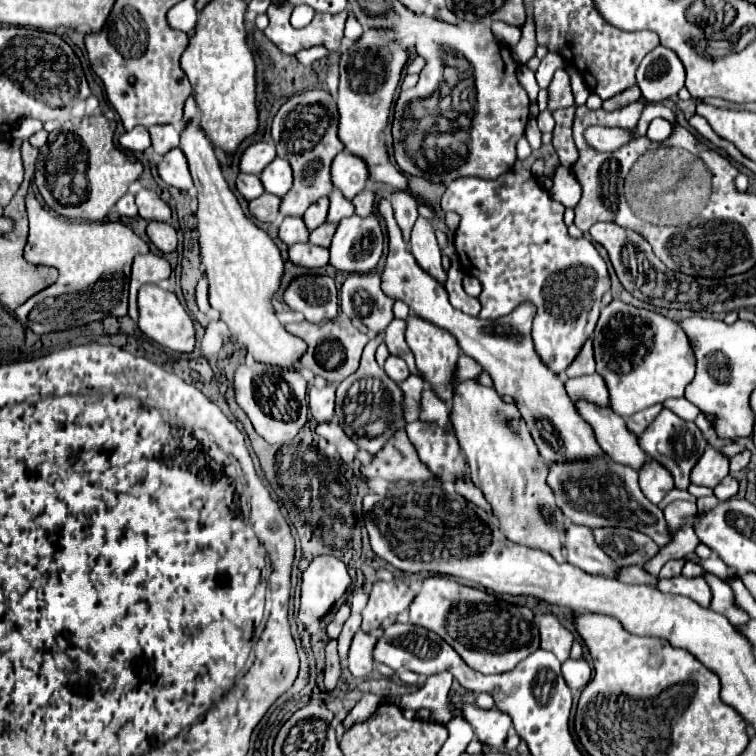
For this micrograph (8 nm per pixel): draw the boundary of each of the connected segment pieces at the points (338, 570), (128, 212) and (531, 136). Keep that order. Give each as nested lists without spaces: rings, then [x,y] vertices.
[[[317,556],[303,572],[299,620],[311,624],[321,620],[345,594],[351,576],[337,556]]]
[[[125,194],[117,202],[117,212],[121,216],[127,216],[127,218],[135,218],[137,216],[137,206],[135,206],[135,200],[133,200],[133,194]]]
[[[529,118],[529,124],[525,128],[525,138],[527,138],[527,142],[531,144],[533,150],[537,150],[541,146],[541,132],[537,128],[537,120],[535,118]]]

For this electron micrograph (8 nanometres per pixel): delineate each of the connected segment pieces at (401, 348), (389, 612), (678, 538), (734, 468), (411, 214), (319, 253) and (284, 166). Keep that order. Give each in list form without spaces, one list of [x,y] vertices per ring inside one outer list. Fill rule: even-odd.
[[[393,318],[393,322],[385,328],[385,344],[387,344],[387,348],[389,348],[391,354],[401,356],[401,358],[409,364],[411,374],[417,374],[417,370],[415,370],[415,362],[413,362],[413,354],[411,354],[411,350],[407,348],[407,342],[405,342],[403,330],[399,330],[399,322],[407,322],[407,320]]]
[[[401,580],[393,582],[375,582],[369,602],[363,610],[363,632],[379,628],[387,618],[395,618],[413,602],[415,592]]]
[[[685,524],[679,532],[675,532],[675,538],[673,538],[667,546],[663,546],[663,548],[659,550],[659,554],[657,554],[655,558],[651,558],[651,562],[647,562],[643,568],[649,570],[653,576],[657,576],[659,570],[661,570],[661,566],[663,566],[667,560],[683,558],[685,554],[694,552],[699,544],[700,540],[695,533],[694,525]]]
[[[739,452],[739,454],[735,454],[731,460],[729,460],[729,464],[731,464],[731,474],[735,474],[735,472],[739,472],[739,470],[743,470],[745,466],[747,466],[747,462],[749,462],[749,452]]]
[[[393,192],[391,194],[391,204],[395,210],[395,220],[399,228],[403,230],[403,238],[409,240],[409,232],[417,220],[417,200],[407,194],[407,192]]]
[[[293,244],[289,246],[289,258],[297,266],[305,268],[323,268],[329,262],[329,250],[315,244]]]
[[[275,158],[259,176],[263,182],[265,192],[275,194],[275,196],[283,196],[291,184],[293,184],[293,174],[291,174],[291,166],[287,160],[283,158]]]

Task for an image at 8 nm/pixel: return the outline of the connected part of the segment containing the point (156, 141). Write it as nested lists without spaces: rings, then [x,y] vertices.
[[[169,124],[149,128],[149,134],[151,134],[153,150],[155,150],[157,154],[165,154],[169,148],[179,146],[179,132],[177,132],[173,126],[169,126]]]

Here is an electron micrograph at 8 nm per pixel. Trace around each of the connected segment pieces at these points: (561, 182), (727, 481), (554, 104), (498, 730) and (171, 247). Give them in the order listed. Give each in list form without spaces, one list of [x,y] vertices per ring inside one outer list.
[[[563,166],[557,168],[557,172],[555,172],[555,176],[553,176],[553,188],[549,190],[549,194],[551,194],[553,200],[561,202],[561,204],[567,206],[567,208],[573,208],[573,206],[579,202],[579,198],[581,198],[581,188],[579,188],[579,184],[573,180],[569,168],[563,168]]]
[[[729,474],[729,476],[725,476],[725,478],[721,480],[719,486],[715,486],[715,496],[723,502],[723,500],[733,498],[733,496],[737,494],[737,490],[739,490],[739,482]]]
[[[557,70],[553,76],[553,82],[549,86],[549,102],[547,108],[551,112],[559,110],[559,108],[569,108],[573,106],[573,92],[571,92],[571,84],[569,84],[569,74],[565,70]]]
[[[456,704],[457,709],[463,710],[465,720],[473,726],[481,744],[489,748],[503,748],[505,738],[511,728],[511,718],[499,710],[479,710],[471,704]]]
[[[149,222],[147,224],[147,236],[165,254],[175,252],[175,248],[177,248],[177,232],[167,222]]]

